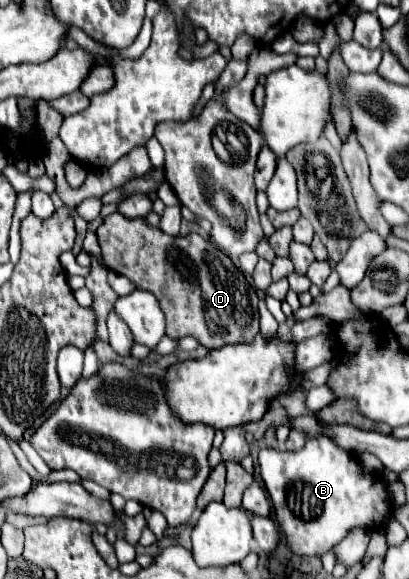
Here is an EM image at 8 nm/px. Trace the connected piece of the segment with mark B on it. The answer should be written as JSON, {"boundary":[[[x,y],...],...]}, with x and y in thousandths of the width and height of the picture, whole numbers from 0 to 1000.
{"boundary":[[[797,753],[753,756],[743,774],[729,781],[685,781],[685,777],[645,774],[631,784],[631,805],[670,874],[670,891],[675,891],[689,933],[699,936],[709,953],[724,960],[768,964],[787,957],[807,950],[807,943],[826,940],[870,908],[929,912],[939,905],[939,891],[949,891],[954,884],[954,860],[949,860],[949,843],[939,829],[910,819],[890,819],[875,794],[846,777],[826,774]]]}

